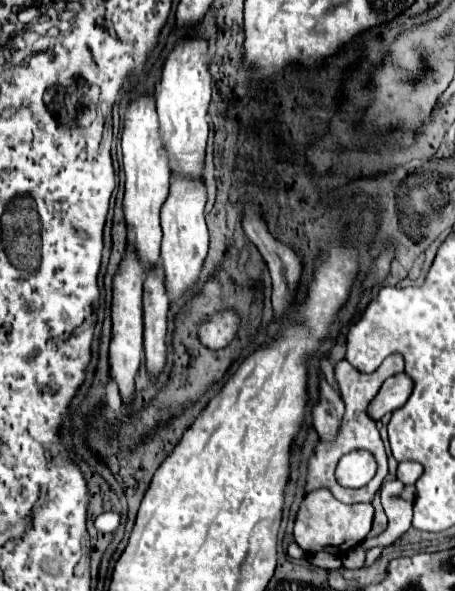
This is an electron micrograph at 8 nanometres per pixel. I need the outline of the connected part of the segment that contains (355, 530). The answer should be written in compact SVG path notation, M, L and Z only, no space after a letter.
M314 490L306 494L306 498L298 508L296 522L294 522L294 540L306 554L326 550L340 556L342 552L356 548L368 536L372 528L372 518L374 518L374 508L370 503L346 506L338 502L328 490Z

